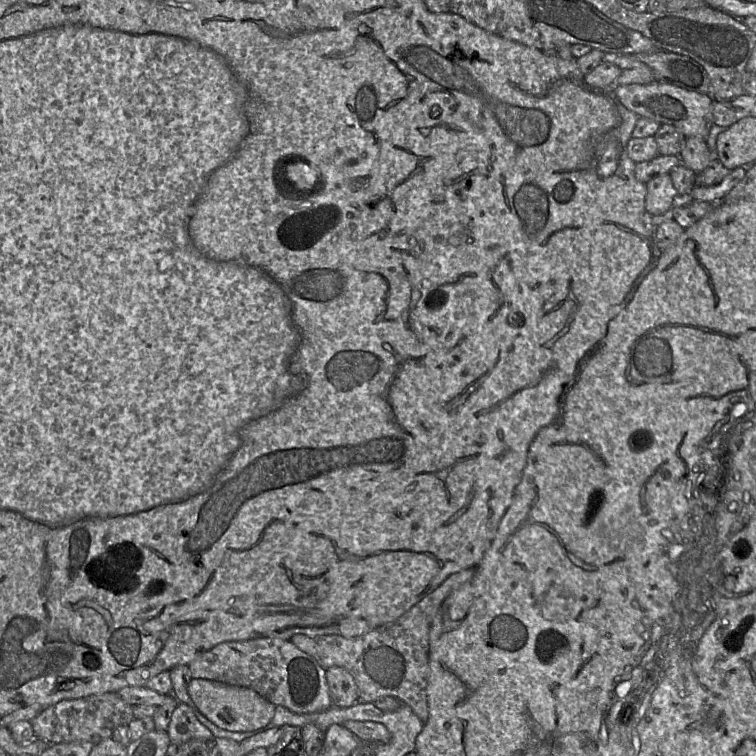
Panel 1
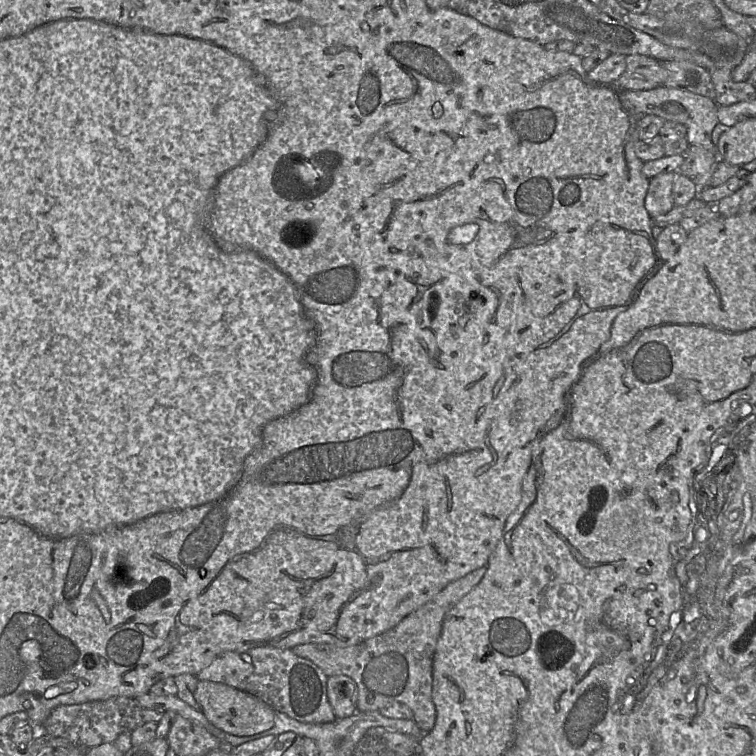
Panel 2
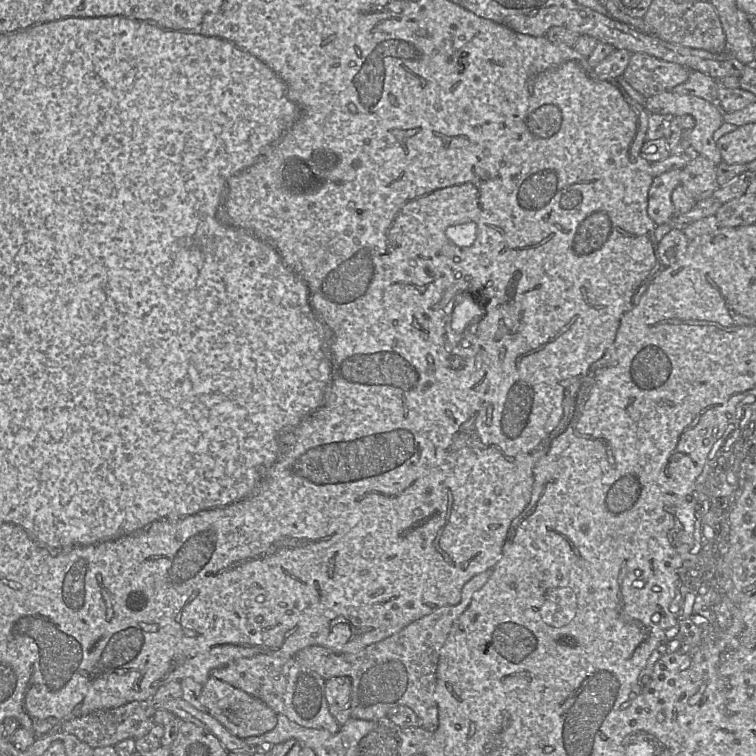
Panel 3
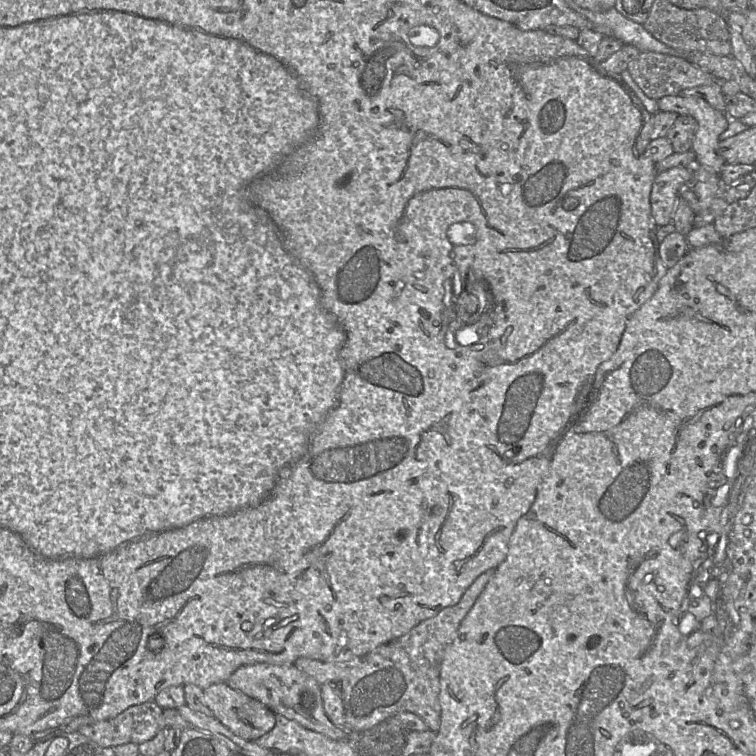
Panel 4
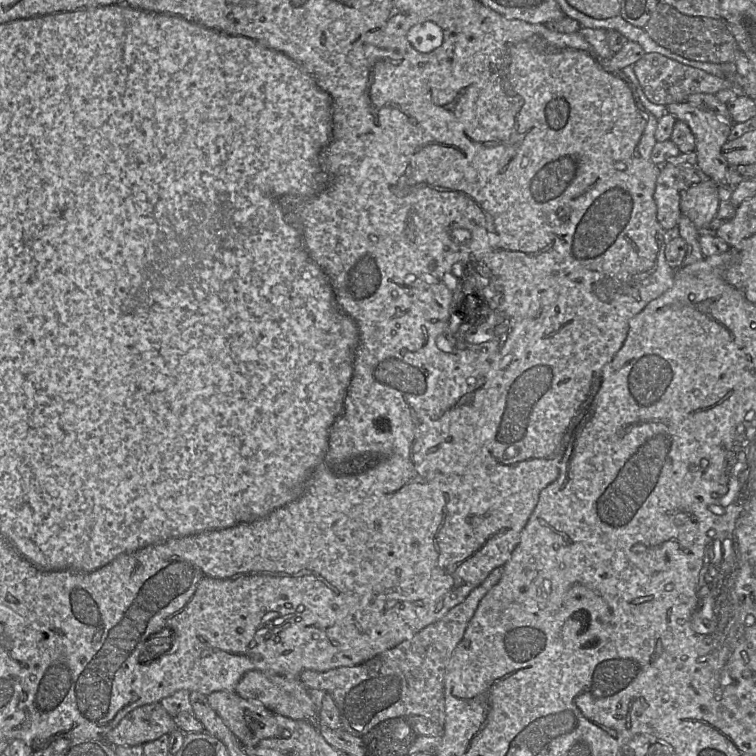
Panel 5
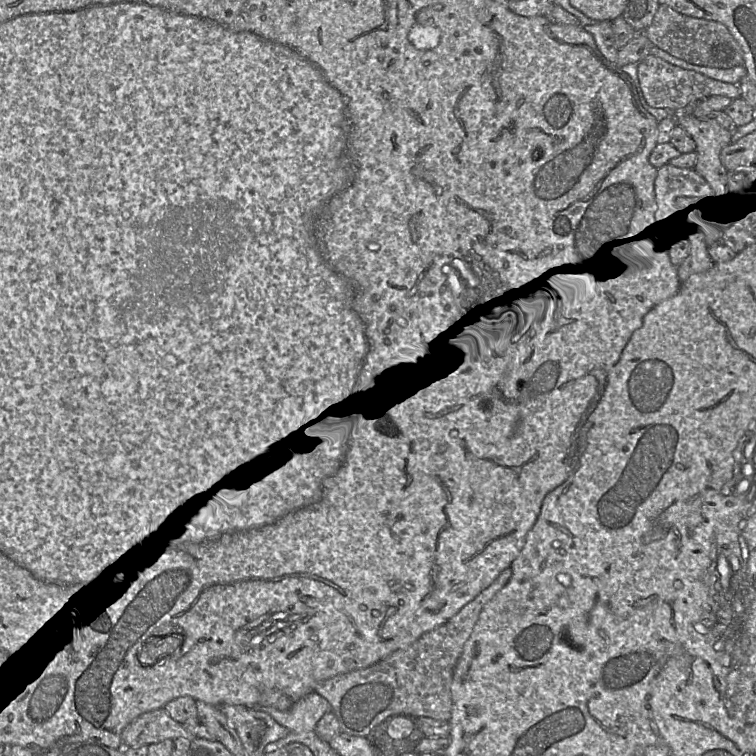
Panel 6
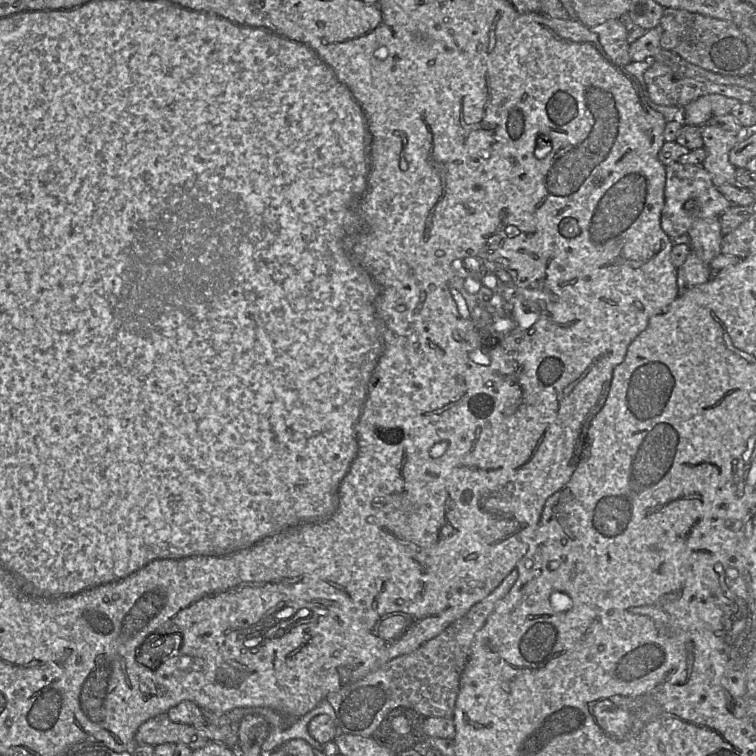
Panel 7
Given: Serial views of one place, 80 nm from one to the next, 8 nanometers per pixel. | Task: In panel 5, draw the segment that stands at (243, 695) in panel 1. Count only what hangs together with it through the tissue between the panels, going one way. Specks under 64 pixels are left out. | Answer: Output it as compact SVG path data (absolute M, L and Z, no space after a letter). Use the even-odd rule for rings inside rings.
M228 691L212 692L207 700L243 746L254 747L266 738L290 736L288 730L279 727L275 714L260 702Z

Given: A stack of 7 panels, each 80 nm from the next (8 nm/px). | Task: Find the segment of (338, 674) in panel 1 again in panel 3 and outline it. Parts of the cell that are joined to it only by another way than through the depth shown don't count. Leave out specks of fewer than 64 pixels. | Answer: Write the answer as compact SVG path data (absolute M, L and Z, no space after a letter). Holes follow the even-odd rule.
M332 677L325 681L329 710L340 726L351 718L351 691L352 683L348 677Z

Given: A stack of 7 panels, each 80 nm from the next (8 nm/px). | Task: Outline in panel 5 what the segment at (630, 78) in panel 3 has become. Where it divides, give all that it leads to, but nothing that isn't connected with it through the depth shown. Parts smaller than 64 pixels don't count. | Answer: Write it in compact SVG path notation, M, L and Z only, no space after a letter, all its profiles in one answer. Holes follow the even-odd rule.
M651 52L638 60L634 72L647 98L659 105L688 102L689 96L697 93L716 94L723 89L733 89L733 83L726 78L720 78L699 68L694 68L662 54Z

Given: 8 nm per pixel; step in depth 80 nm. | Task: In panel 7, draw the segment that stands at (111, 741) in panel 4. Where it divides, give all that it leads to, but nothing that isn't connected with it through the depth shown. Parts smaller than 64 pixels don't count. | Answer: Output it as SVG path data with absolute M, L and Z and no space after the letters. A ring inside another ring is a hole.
M167 713L159 714L141 724L135 734L136 744L183 743L193 751L204 747L209 739L192 725L176 723Z

